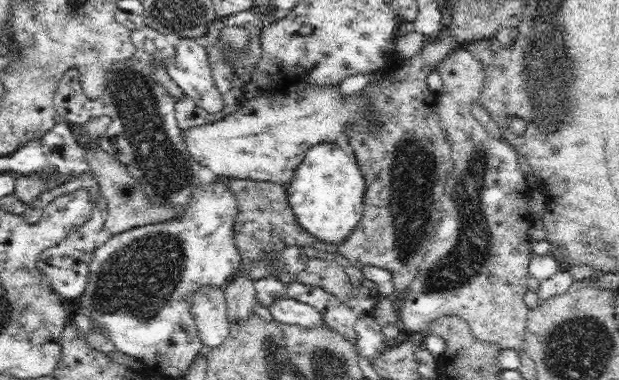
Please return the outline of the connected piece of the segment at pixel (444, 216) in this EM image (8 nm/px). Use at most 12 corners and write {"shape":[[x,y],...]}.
{"shape":[[460,47],[434,70],[454,165],[398,313],[525,346],[531,190],[472,114]]}

